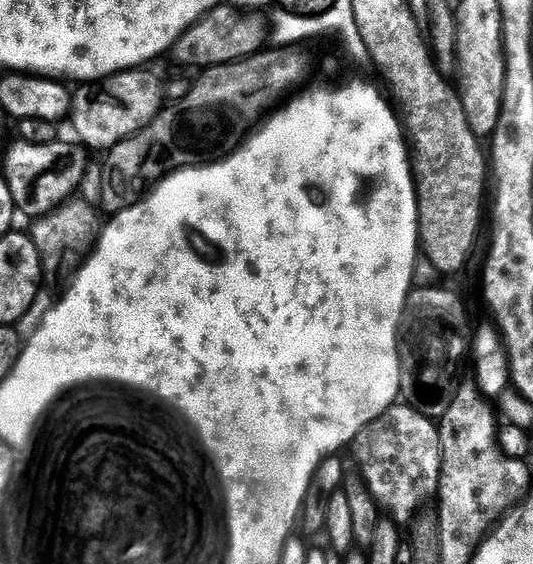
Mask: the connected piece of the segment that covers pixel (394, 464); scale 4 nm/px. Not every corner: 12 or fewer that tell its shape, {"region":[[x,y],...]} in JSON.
{"region":[[405,402],[364,433],[365,484],[397,522],[441,487],[441,433]]}

